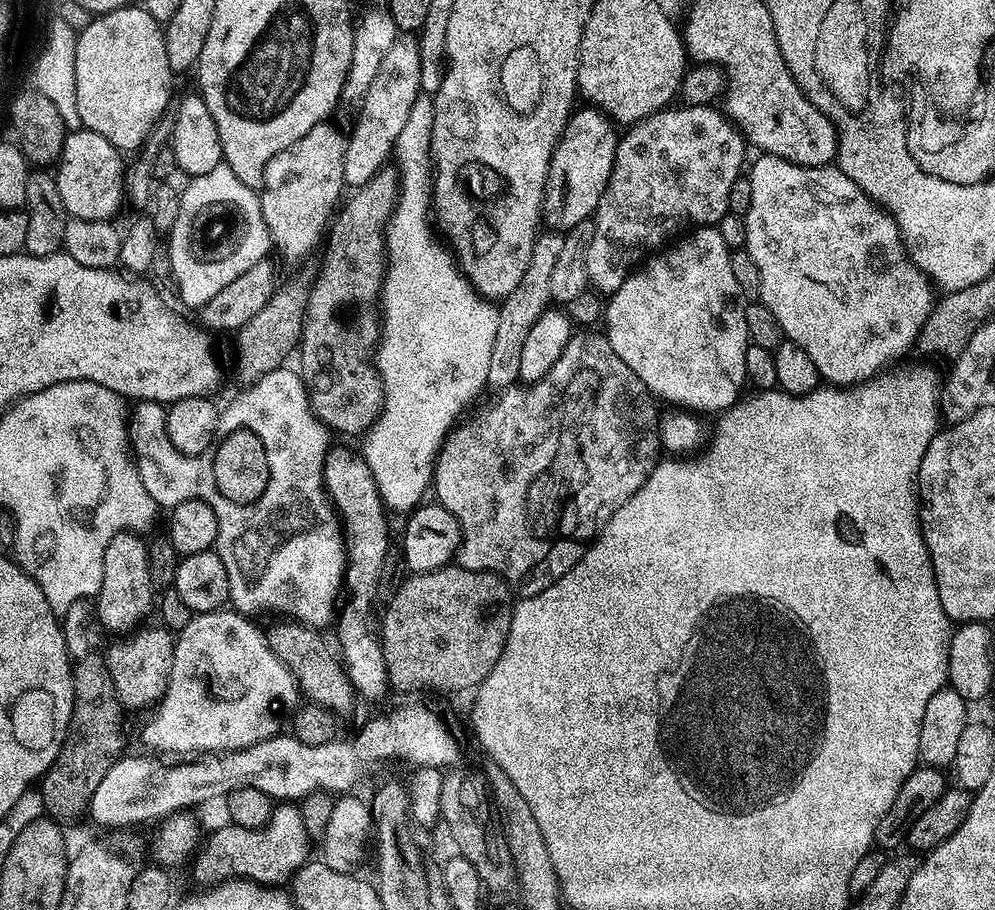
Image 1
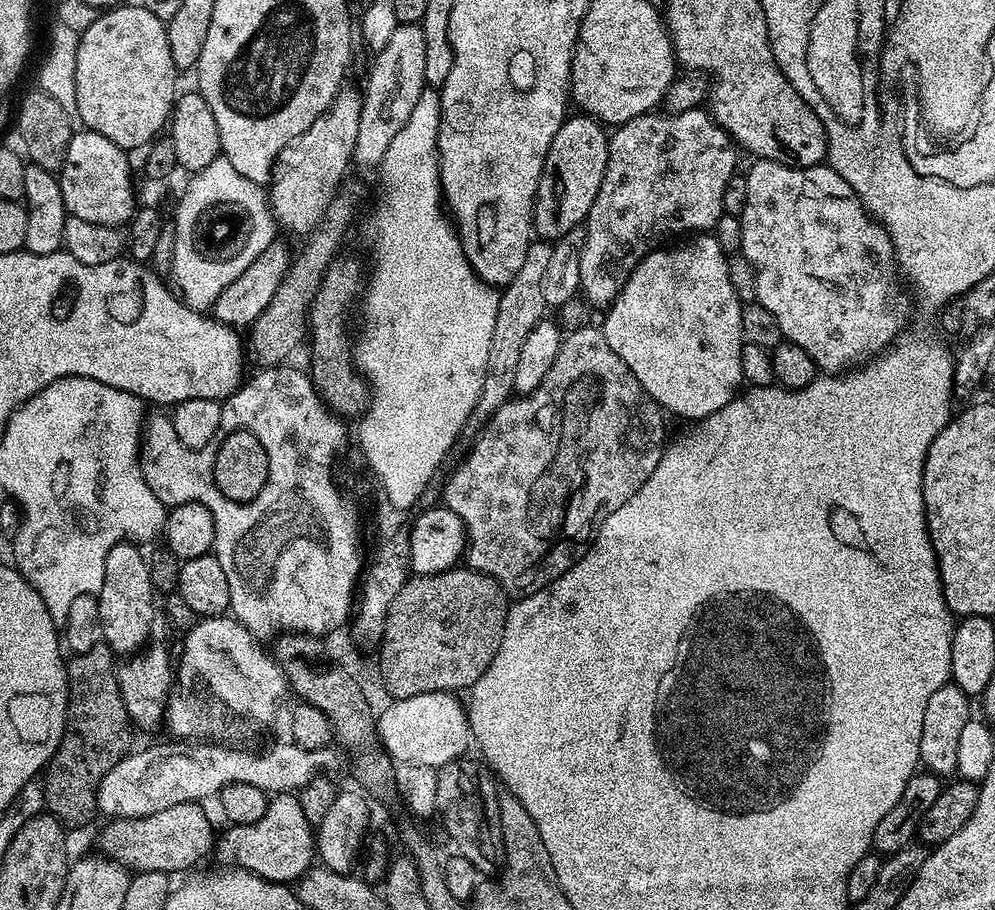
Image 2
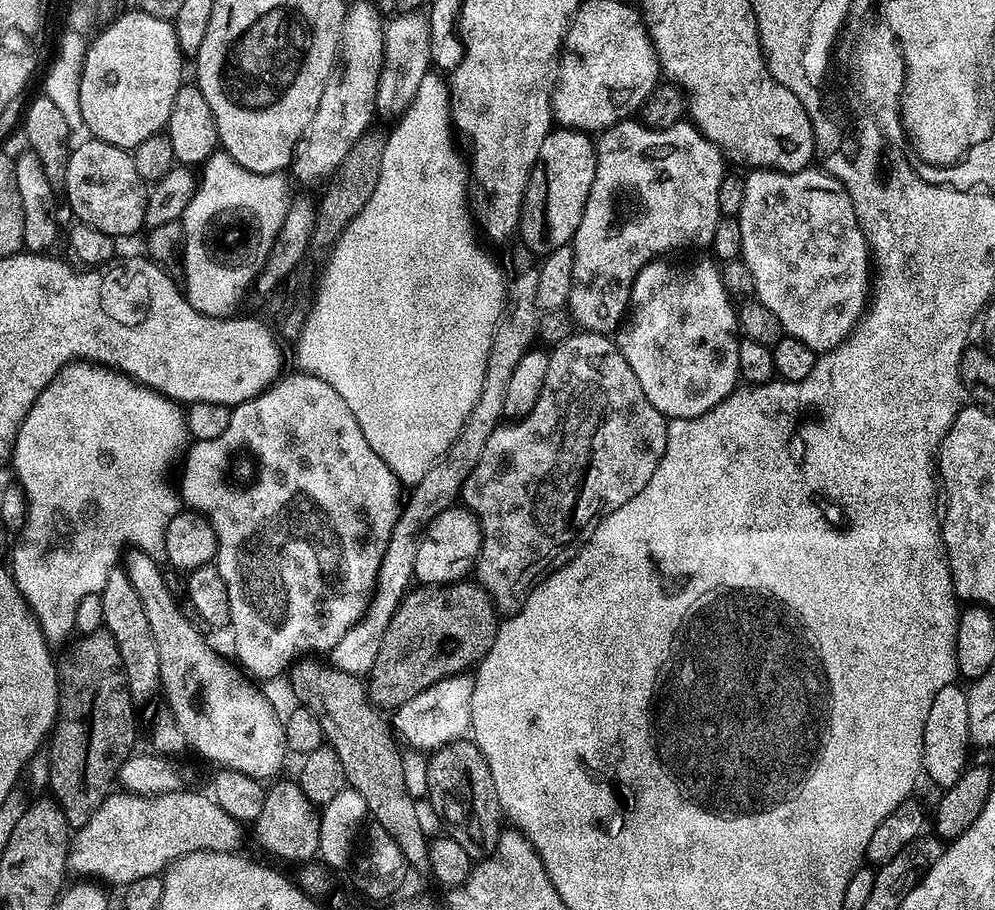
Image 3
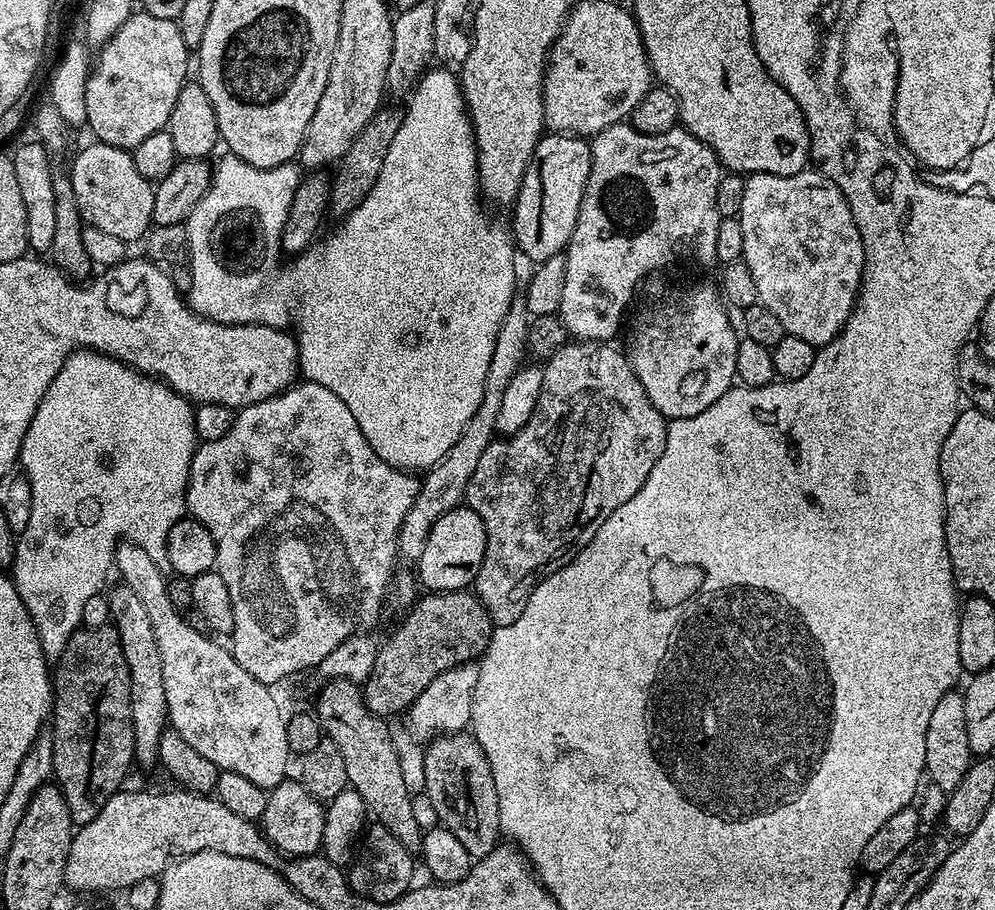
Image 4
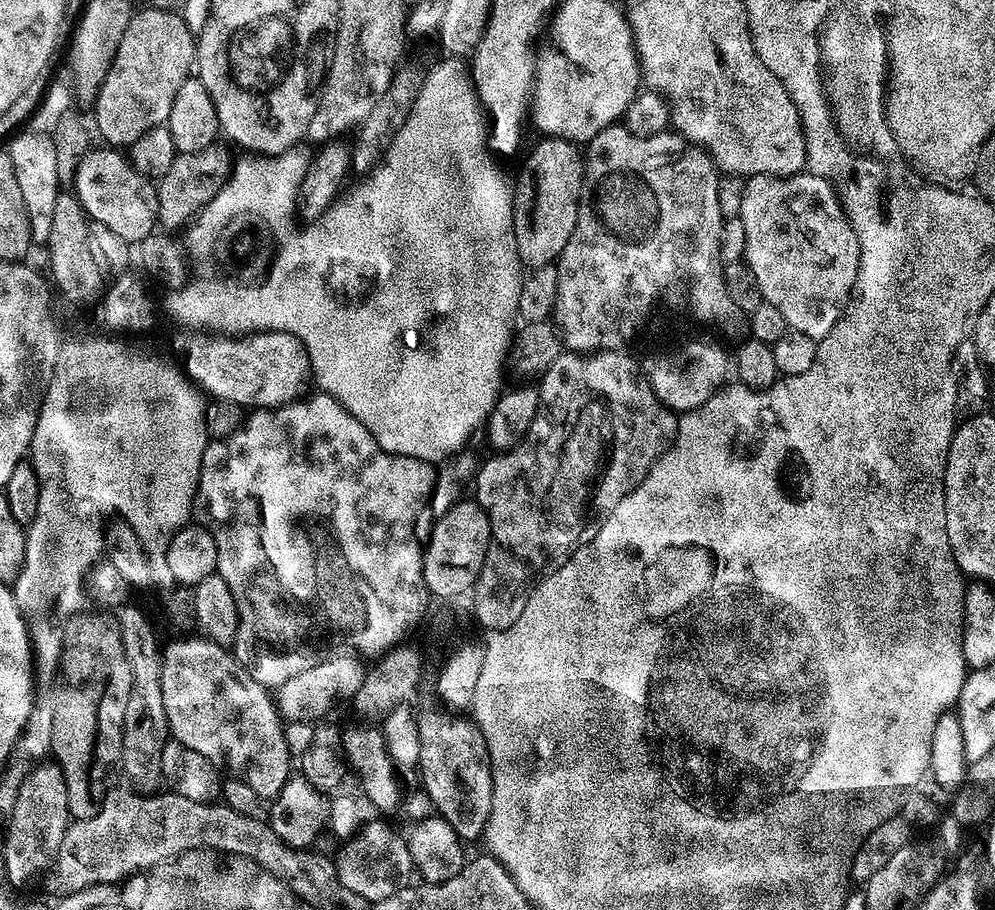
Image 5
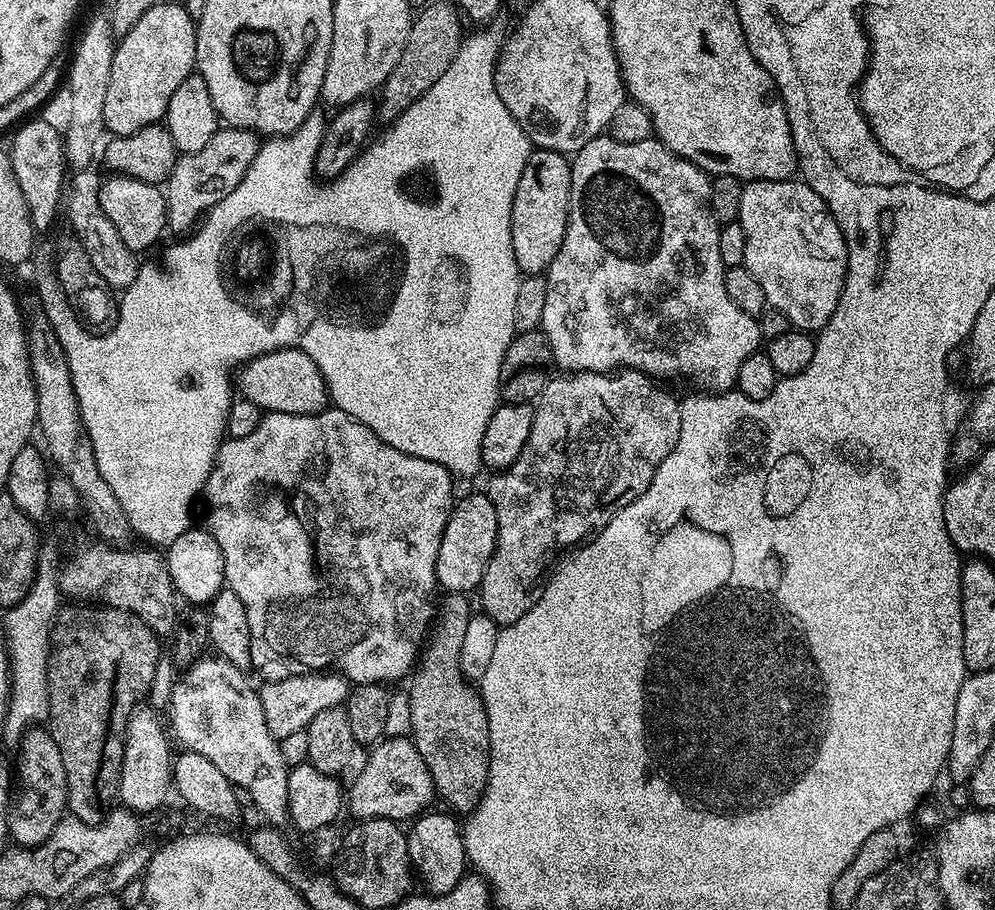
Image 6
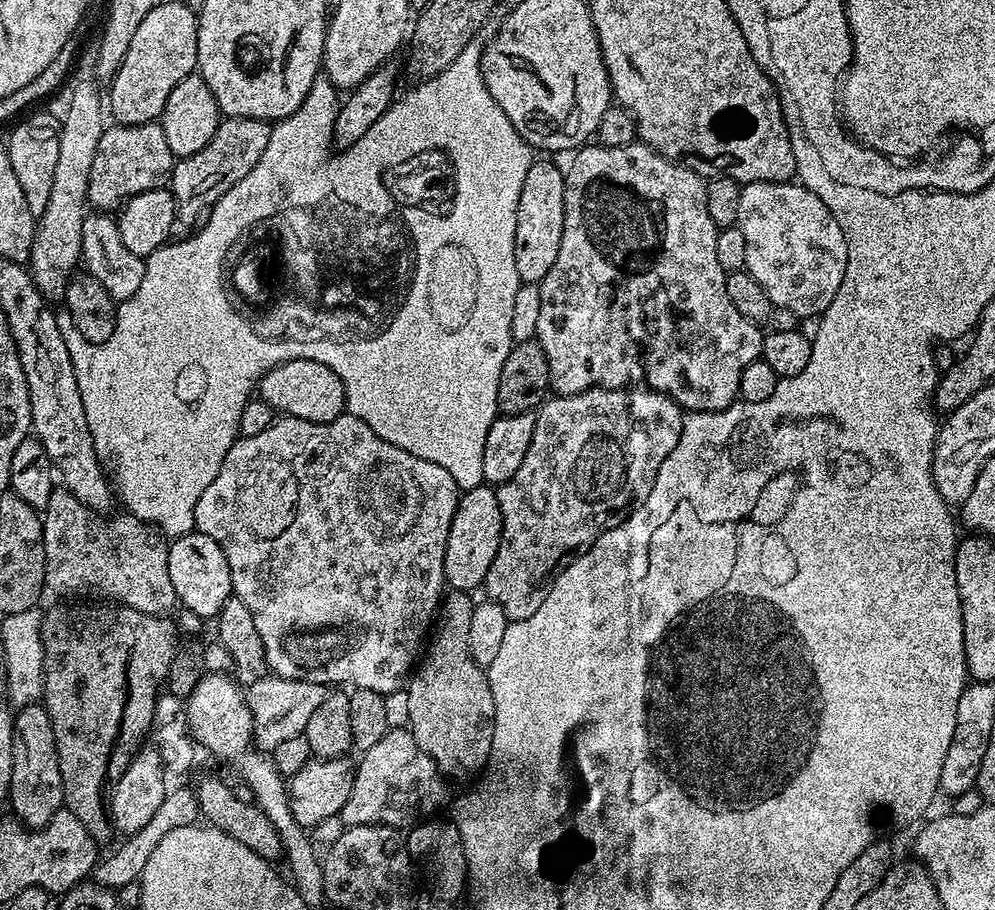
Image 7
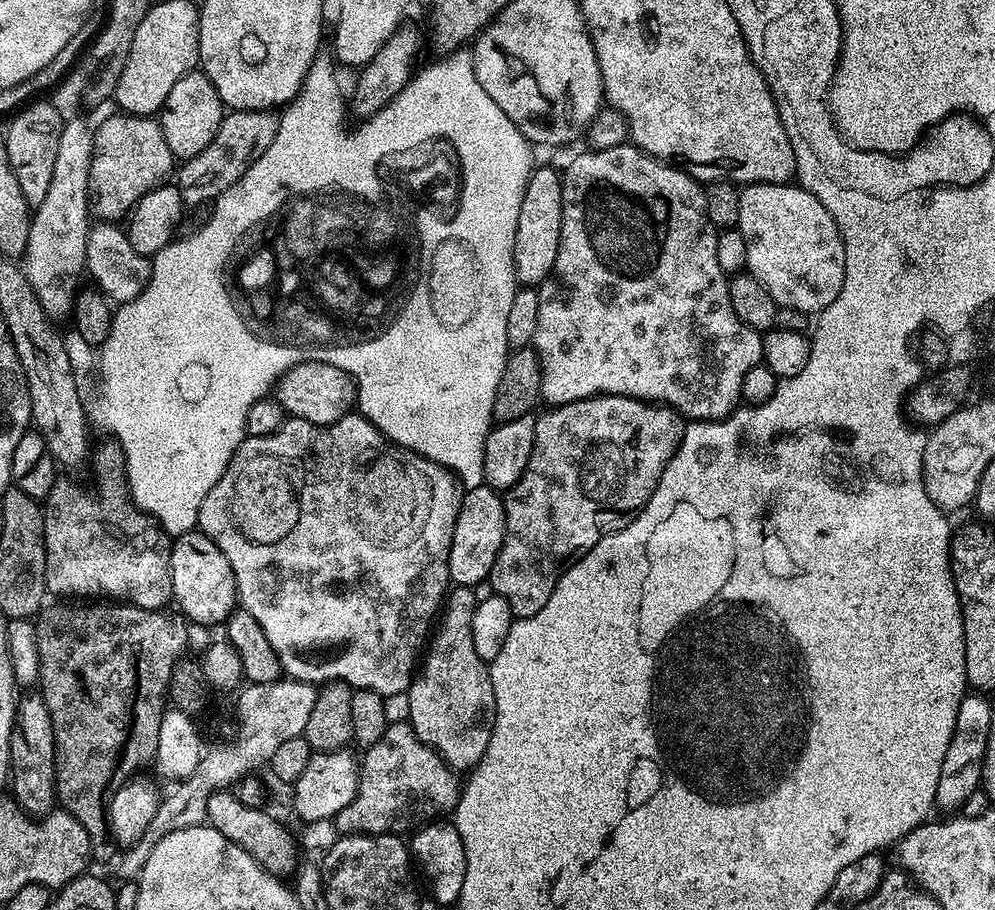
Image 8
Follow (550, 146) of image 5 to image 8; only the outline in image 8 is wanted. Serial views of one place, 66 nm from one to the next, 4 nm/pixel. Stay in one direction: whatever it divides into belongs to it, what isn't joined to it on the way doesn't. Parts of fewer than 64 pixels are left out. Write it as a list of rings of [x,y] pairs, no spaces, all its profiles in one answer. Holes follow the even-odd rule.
[[[537,167],[533,171],[532,176],[526,182],[526,194],[522,194],[522,210],[518,210],[518,226],[514,230],[514,270],[516,271],[516,279],[521,285],[524,286],[539,286],[548,279],[554,266],[554,258],[558,258],[558,242],[562,234],[562,186],[564,181],[559,171],[555,172],[552,168]]]

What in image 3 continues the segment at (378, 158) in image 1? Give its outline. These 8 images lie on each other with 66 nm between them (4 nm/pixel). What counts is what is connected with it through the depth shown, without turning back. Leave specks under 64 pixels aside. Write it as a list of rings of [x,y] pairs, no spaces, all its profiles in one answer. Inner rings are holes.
[[[422,12],[399,13],[391,17],[384,30],[383,64],[375,94],[377,117],[395,121],[409,108],[424,76],[431,71],[430,26]]]

